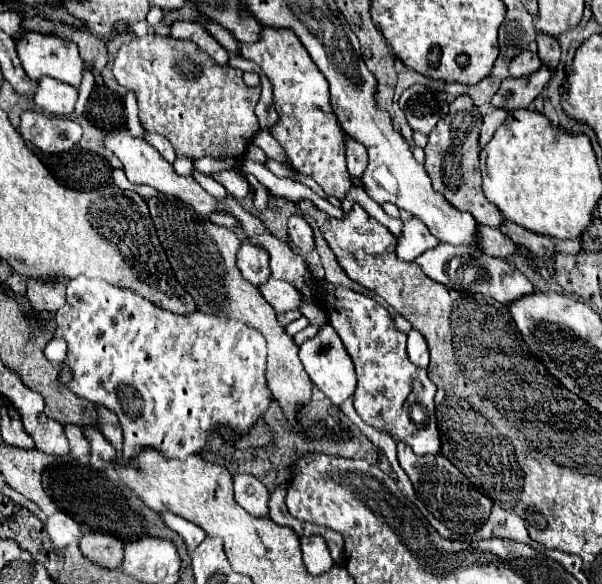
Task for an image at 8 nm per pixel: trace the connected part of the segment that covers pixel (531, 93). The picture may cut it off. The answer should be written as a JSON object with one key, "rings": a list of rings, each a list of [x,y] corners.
{"rings":[[[542,65],[536,73],[528,77],[508,77],[502,81],[502,87],[492,99],[494,107],[506,107],[506,109],[526,109],[532,105],[532,101],[542,93],[542,89],[552,79],[552,69]]]}

